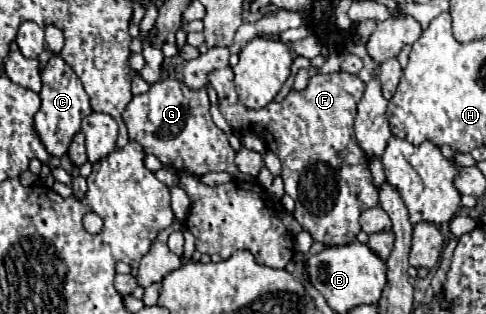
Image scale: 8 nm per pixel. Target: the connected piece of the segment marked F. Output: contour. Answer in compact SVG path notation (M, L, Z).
M230 67L218 69L210 73L210 85L218 93L220 101L220 113L228 121L228 125L236 133L246 133L252 131L262 141L266 147L282 161L282 179L286 185L286 193L296 201L294 217L296 221L310 231L314 241L326 243L326 245L346 245L356 239L358 233L358 219L360 213L372 205L378 205L378 187L372 183L372 173L368 169L368 159L364 157L364 151L360 145L356 145L354 133L354 117L356 117L356 105L364 93L366 83L358 75L350 73L318 73L310 77L308 85L302 91L292 89L284 101L268 103L262 109L246 109L240 105L238 93L234 89L234 73Z

